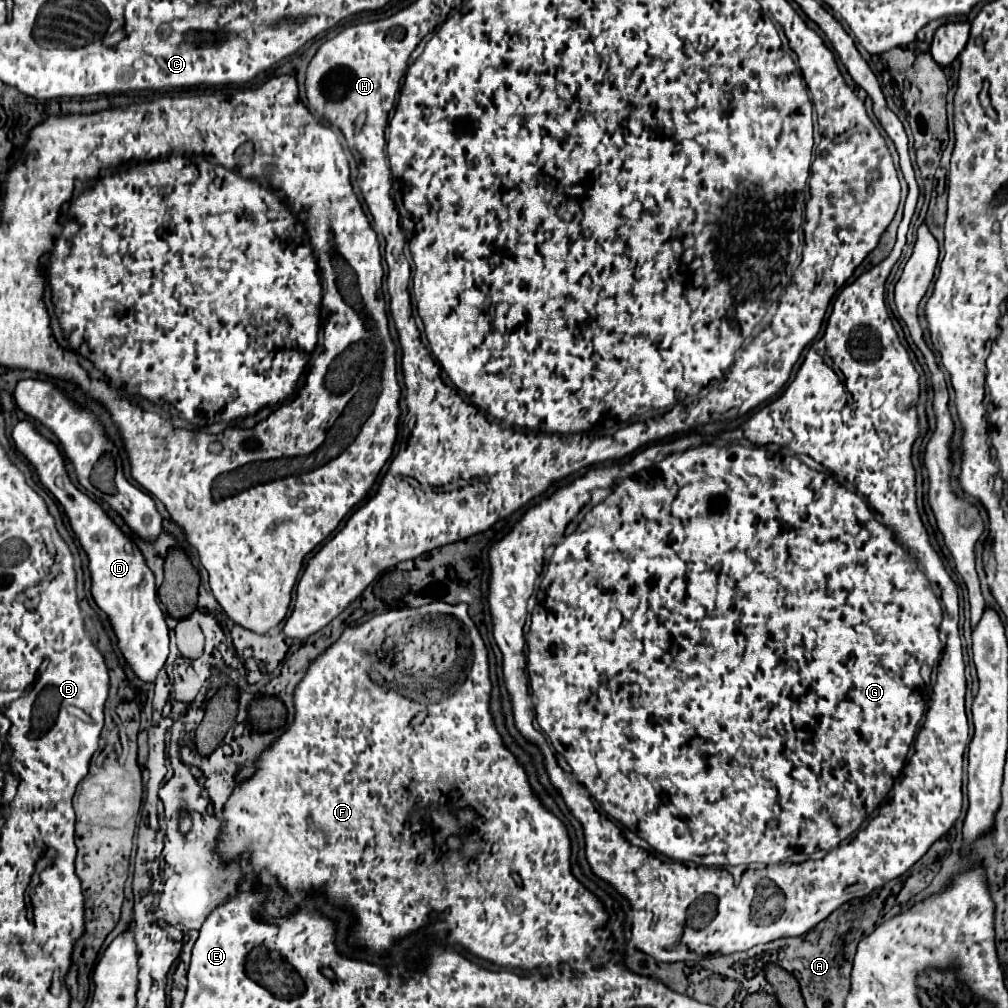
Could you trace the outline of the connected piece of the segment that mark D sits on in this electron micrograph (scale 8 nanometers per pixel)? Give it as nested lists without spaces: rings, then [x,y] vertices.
[[[20,421],[12,431],[12,439],[14,439],[16,449],[34,465],[42,485],[50,489],[50,493],[64,507],[70,527],[88,555],[88,569],[92,577],[92,587],[90,587],[92,597],[96,605],[108,615],[108,621],[112,623],[112,629],[118,637],[118,649],[122,651],[126,663],[130,665],[130,669],[136,673],[140,681],[152,683],[168,657],[168,625],[166,625],[166,613],[156,595],[154,575],[146,567],[140,549],[132,543],[132,539],[128,539],[114,525],[114,521],[102,511],[102,507],[96,501],[84,495],[70,481],[64,469],[62,453],[52,441],[42,437],[32,427],[32,423]]]

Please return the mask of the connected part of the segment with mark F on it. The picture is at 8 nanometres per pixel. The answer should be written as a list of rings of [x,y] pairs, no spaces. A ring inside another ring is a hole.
[[[432,601],[426,604],[426,609],[430,611],[446,613],[446,617],[458,617],[458,621],[462,621],[462,625],[470,629],[470,651],[474,653],[474,667],[466,669],[466,677],[460,681],[458,689],[450,693],[450,697],[442,697],[442,701],[414,701],[374,681],[374,655],[380,649],[378,645],[386,637],[386,631],[390,629],[390,625],[398,625],[398,613],[394,611],[404,611],[404,609],[420,609],[420,607],[391,609],[383,614],[375,615],[360,627],[347,626],[342,637],[308,667],[304,679],[294,691],[296,717],[294,717],[292,727],[284,731],[282,737],[258,757],[256,761],[258,771],[254,773],[254,777],[238,785],[224,807],[224,813],[222,813],[224,827],[220,833],[218,851],[222,853],[224,861],[234,861],[242,853],[250,851],[252,867],[270,869],[270,873],[274,873],[280,879],[280,883],[288,889],[288,892],[304,896],[304,893],[309,892],[310,887],[324,887],[329,901],[348,907],[356,915],[358,923],[354,927],[350,943],[362,947],[368,953],[376,953],[376,955],[388,953],[394,947],[396,939],[416,929],[422,929],[426,921],[434,919],[434,913],[438,914],[441,909],[441,913],[444,911],[444,914],[448,913],[447,943],[462,943],[476,957],[492,961],[500,967],[532,971],[536,967],[548,967],[552,963],[580,961],[582,955],[586,955],[586,951],[598,941],[598,931],[602,929],[608,915],[602,903],[588,889],[584,889],[570,873],[570,839],[568,839],[566,827],[550,811],[546,811],[546,807],[538,801],[538,797],[530,789],[524,769],[518,765],[514,755],[500,741],[500,735],[490,719],[492,685],[490,685],[490,675],[488,675],[488,653],[474,621],[466,613],[466,607],[450,605],[444,601]]]

